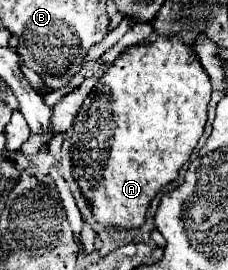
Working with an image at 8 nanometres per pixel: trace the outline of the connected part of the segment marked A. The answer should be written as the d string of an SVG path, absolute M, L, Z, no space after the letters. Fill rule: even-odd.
M178 35L132 45L108 65L104 77L98 79L96 87L82 103L74 127L68 131L72 161L76 165L74 177L80 183L84 197L92 203L94 217L102 225L130 229L144 223L146 209L154 195L178 177L178 169L188 161L202 137L210 95L212 85L208 73L200 67L194 47L180 41Z

